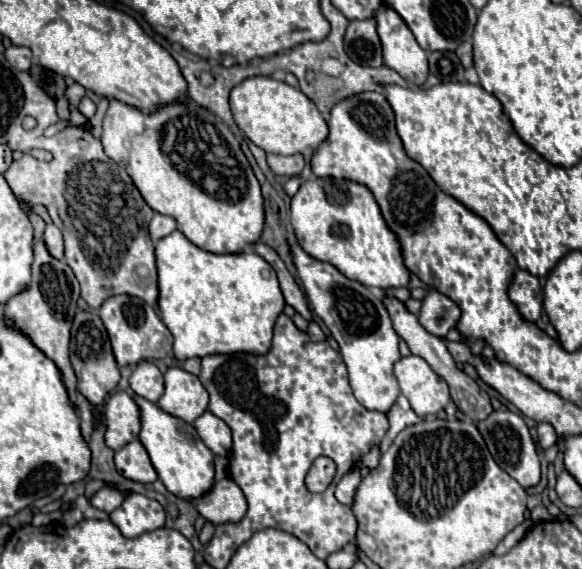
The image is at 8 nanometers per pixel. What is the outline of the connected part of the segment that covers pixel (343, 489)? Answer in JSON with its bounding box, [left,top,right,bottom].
[336,467,360,505]

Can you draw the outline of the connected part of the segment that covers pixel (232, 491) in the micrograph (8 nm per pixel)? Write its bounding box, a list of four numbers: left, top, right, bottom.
[190,457,248,525]

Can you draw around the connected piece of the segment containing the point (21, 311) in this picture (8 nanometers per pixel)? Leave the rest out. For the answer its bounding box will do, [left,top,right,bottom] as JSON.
[4,215,80,407]

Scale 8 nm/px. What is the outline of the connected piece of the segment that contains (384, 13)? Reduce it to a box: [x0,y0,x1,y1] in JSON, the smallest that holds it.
[374,3,428,85]

